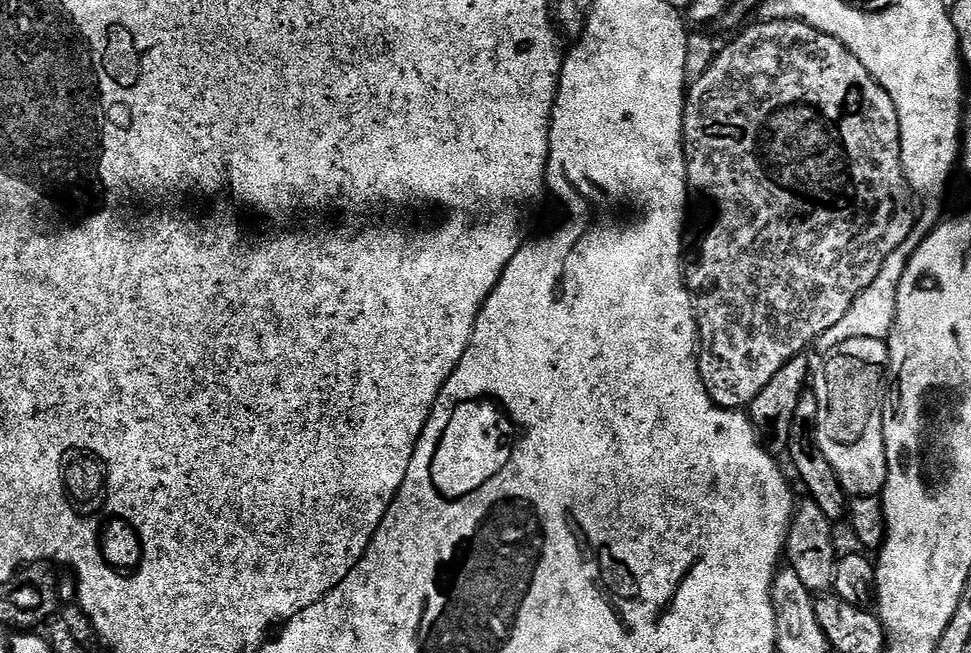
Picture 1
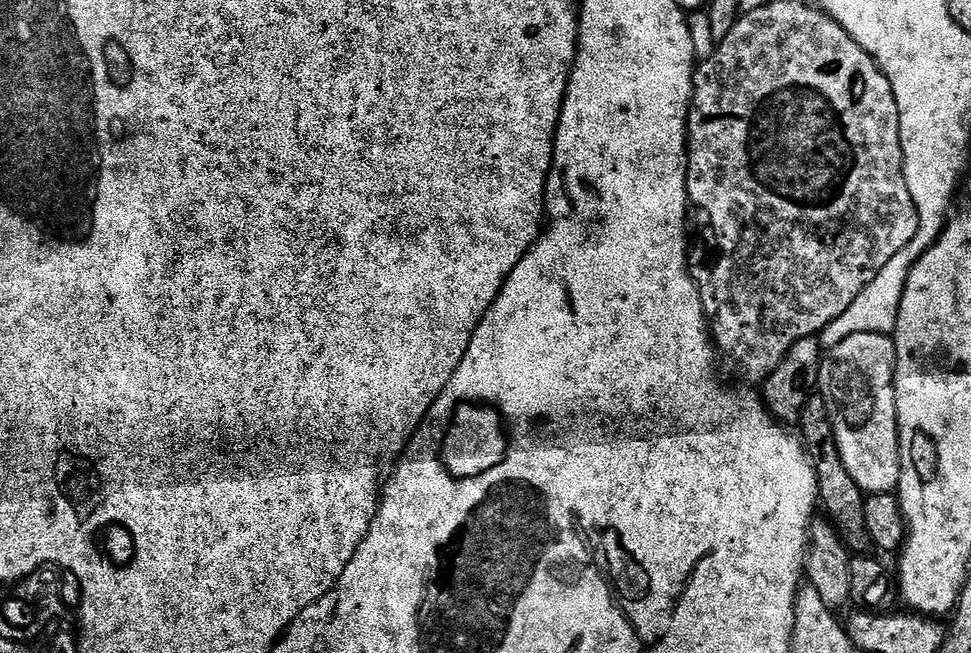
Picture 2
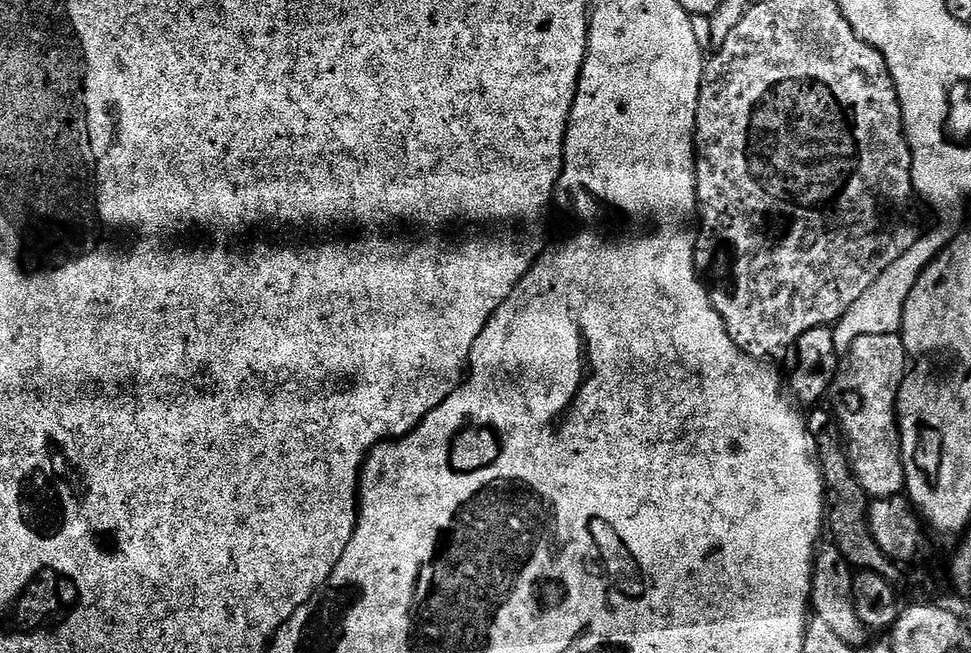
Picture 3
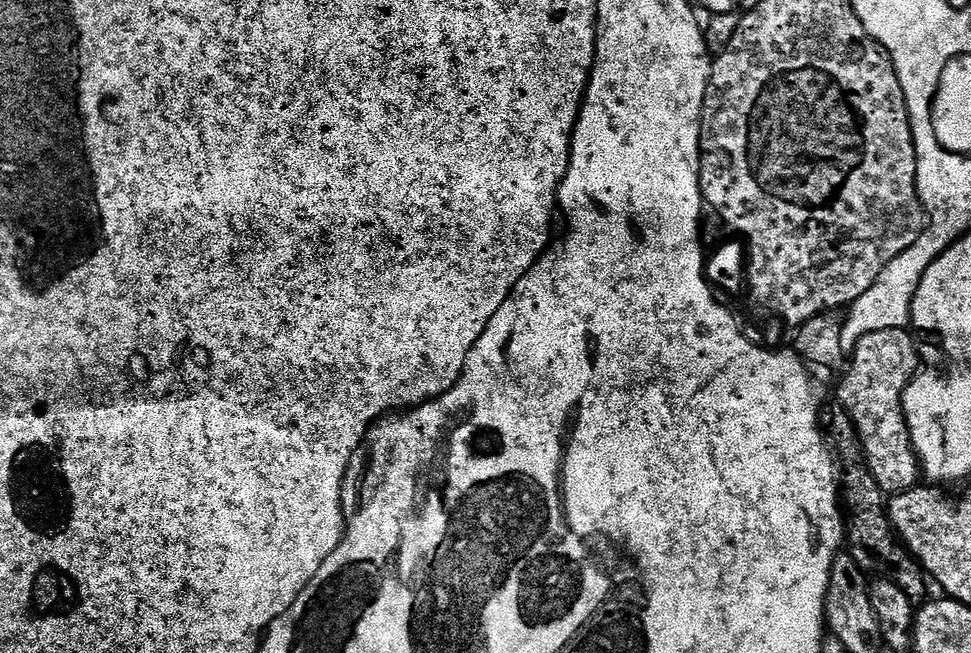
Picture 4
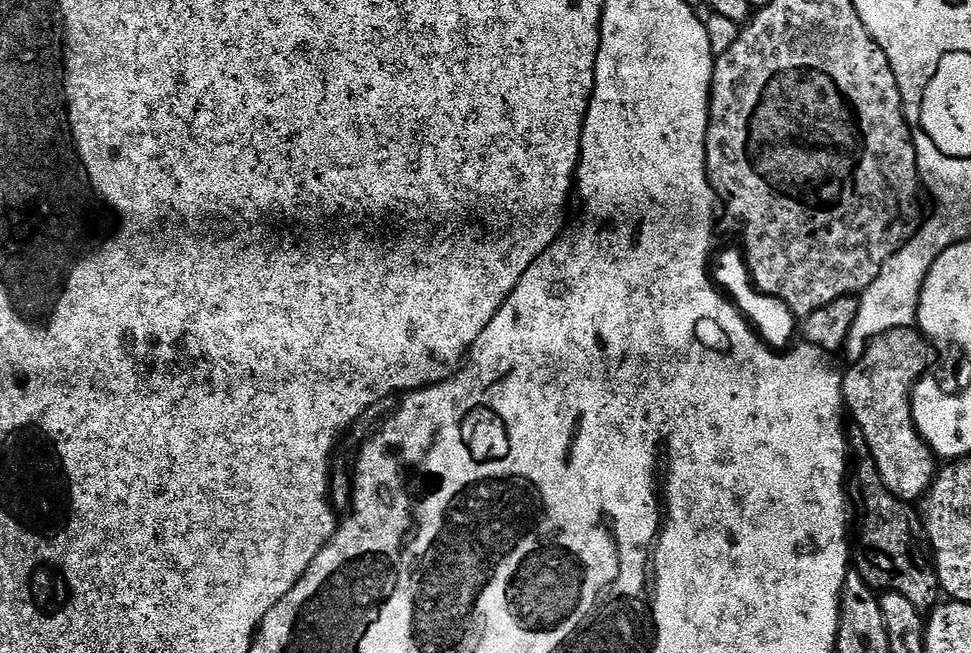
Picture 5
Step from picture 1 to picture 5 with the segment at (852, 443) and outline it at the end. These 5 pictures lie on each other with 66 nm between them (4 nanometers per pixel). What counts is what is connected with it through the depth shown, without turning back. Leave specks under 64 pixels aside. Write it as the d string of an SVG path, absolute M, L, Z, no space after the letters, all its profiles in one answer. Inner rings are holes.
M915 327L899 328L893 332L882 334L876 340L871 340L868 344L868 352L866 354L862 354L862 358L851 365L852 369L850 369L849 372L845 371L843 373L844 403L847 411L850 413L851 419L852 416L856 419L856 421L854 421L855 427L862 430L862 434L864 435L863 443L865 445L868 444L868 448L866 448L867 455L871 456L872 460L876 463L876 469L880 475L880 481L882 481L882 483L887 486L889 492L892 492L897 496L901 502L909 502L908 500L916 499L916 501L919 501L921 497L927 493L928 489L931 488L938 471L937 457L934 455L932 447L930 447L920 436L920 432L917 430L916 423L912 417L912 390L915 388L917 380L919 380L921 376L925 375L926 368L924 368L924 359L927 358L928 352L930 356L930 345L923 332L917 330Z

